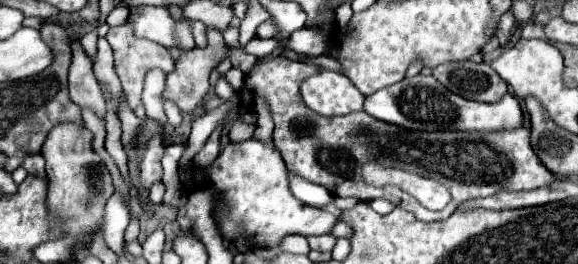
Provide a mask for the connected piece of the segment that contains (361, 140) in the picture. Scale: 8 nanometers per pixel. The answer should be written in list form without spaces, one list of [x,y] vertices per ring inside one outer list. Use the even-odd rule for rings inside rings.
[[[275,57],[273,61],[255,65],[245,77],[241,103],[249,107],[255,95],[263,95],[267,99],[275,121],[273,143],[281,151],[287,169],[301,179],[323,185],[331,195],[355,197],[359,201],[387,199],[395,207],[413,213],[421,221],[441,221],[447,219],[463,201],[489,197],[503,189],[529,191],[537,187],[547,187],[557,179],[539,163],[529,143],[529,129],[525,127],[501,129],[497,133],[411,131],[399,125],[379,121],[365,111],[349,113],[343,117],[319,115],[311,111],[299,95],[301,81],[317,73],[317,69],[317,65],[307,65],[303,61],[291,61],[285,57]],[[383,155],[387,155],[387,165],[405,169],[409,173],[417,173],[421,177],[431,177],[447,185],[447,189],[453,195],[453,201],[443,211],[429,211],[421,207],[417,199],[397,189],[397,185],[375,187],[365,183],[361,177],[363,165],[369,161],[379,161]]]

